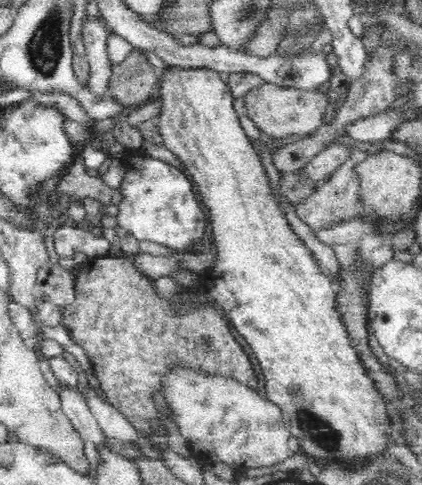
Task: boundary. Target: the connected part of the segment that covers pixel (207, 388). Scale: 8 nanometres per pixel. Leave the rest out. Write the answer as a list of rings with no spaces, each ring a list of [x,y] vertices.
[[[179,368],[168,373],[165,381],[164,396],[168,401],[174,422],[181,435],[189,437],[195,455],[205,455],[211,463],[223,461],[233,468],[245,467],[271,467],[277,463],[285,463],[292,454],[289,450],[290,431],[284,426],[282,409],[269,400],[265,401],[261,395],[257,395],[253,389],[239,385],[237,381],[231,381],[227,377],[207,377],[205,374],[195,372],[193,368]]]

